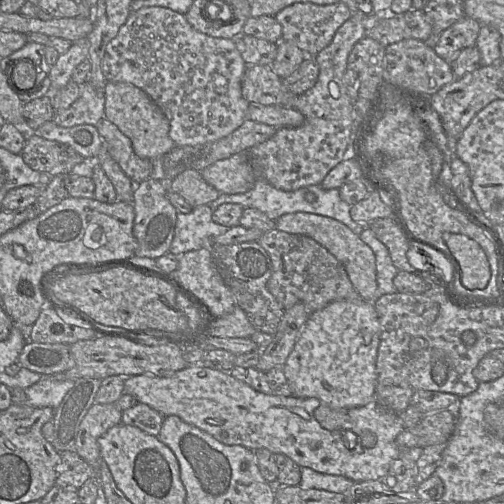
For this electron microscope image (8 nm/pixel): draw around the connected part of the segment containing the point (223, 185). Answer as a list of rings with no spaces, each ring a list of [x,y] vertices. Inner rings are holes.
[[[240,152],[218,160],[201,171],[203,179],[221,194],[241,194],[255,184],[249,154]]]

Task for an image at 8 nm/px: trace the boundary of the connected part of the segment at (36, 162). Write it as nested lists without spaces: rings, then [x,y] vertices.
[[[38,134],[25,141],[22,158],[33,170],[52,176],[70,174],[72,169],[84,159],[72,147]]]

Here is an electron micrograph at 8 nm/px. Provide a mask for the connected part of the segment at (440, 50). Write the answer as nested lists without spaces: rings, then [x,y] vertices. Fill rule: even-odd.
[[[464,17],[445,29],[432,41],[435,53],[446,61],[451,61],[461,50],[476,45],[481,28],[478,21]]]

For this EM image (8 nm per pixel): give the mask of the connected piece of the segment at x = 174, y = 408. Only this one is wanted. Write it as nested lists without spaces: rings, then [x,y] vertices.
[[[188,365],[168,377],[155,375],[125,377],[123,393],[130,394],[137,402],[148,405],[163,417],[178,416],[225,445],[241,445],[253,451],[265,448],[275,455],[288,456],[300,467],[308,467],[323,474],[343,476],[355,483],[381,480],[400,453],[396,438],[404,429],[401,414],[387,409],[375,399],[365,406],[346,409],[351,417],[350,429],[339,432],[328,431],[316,420],[315,411],[321,403],[317,398],[263,394],[234,378],[230,372],[204,366]]]

